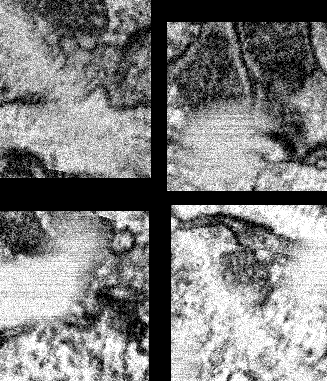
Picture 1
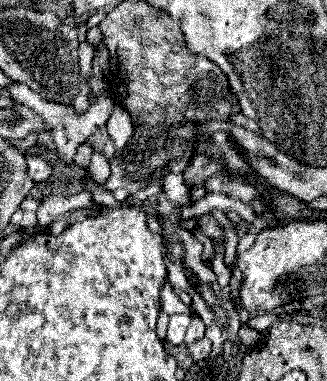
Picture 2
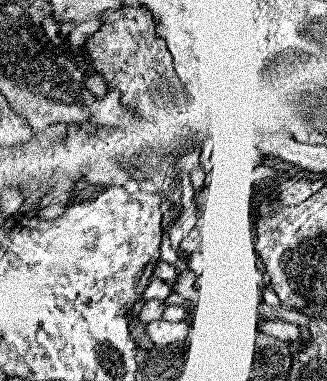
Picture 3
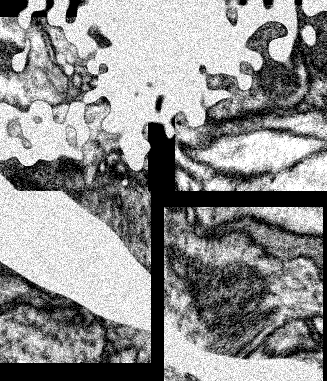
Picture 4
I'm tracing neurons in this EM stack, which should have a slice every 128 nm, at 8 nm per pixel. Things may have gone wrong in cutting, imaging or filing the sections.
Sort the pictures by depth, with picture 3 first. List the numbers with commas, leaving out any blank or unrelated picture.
3, 2, 1, 4

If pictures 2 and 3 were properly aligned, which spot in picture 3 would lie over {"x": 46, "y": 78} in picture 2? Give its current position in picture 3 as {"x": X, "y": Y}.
{"x": 2, "y": 69}

